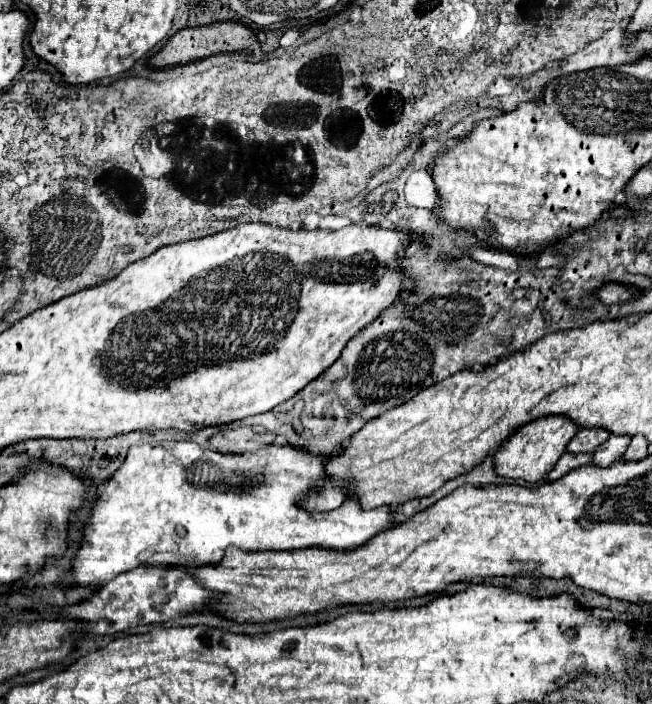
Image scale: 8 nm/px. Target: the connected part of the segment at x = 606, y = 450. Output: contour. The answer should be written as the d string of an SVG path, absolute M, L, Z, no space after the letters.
M610 436L598 450L594 452L594 464L596 466L610 466L618 458L624 456L632 436Z

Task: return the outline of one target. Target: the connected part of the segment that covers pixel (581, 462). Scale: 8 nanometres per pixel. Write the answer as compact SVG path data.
M566 452L562 458L560 458L560 462L558 462L558 466L554 466L554 470L546 476L546 480L558 480L558 478L562 478L564 474L568 474L570 470L574 470L574 468L580 468L580 466L586 466L586 464L592 464L592 456L590 454L572 454L572 452Z

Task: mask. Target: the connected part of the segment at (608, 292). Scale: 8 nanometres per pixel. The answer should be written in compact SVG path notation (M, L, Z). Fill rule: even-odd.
M610 282L610 284L606 284L606 286L602 286L602 288L598 290L600 300L606 302L606 304L614 304L614 302L630 300L632 294L634 294L634 288L624 286L624 284L618 284L618 282Z

